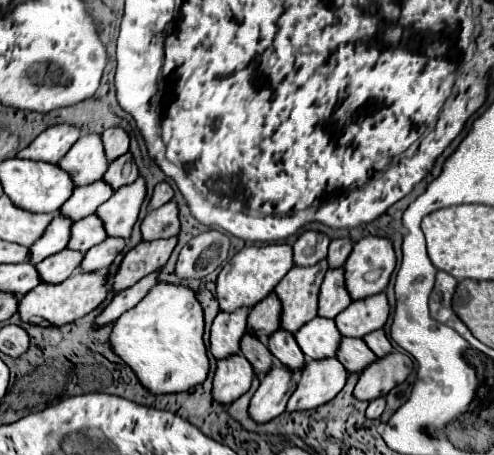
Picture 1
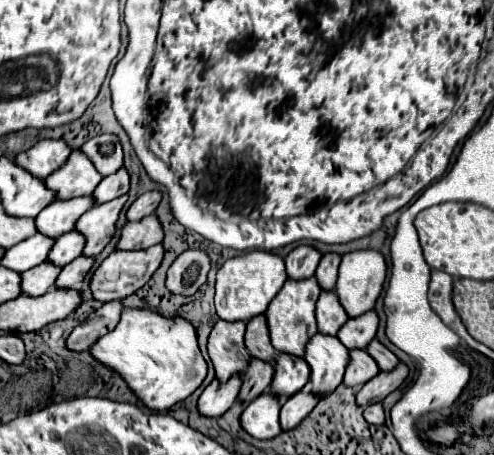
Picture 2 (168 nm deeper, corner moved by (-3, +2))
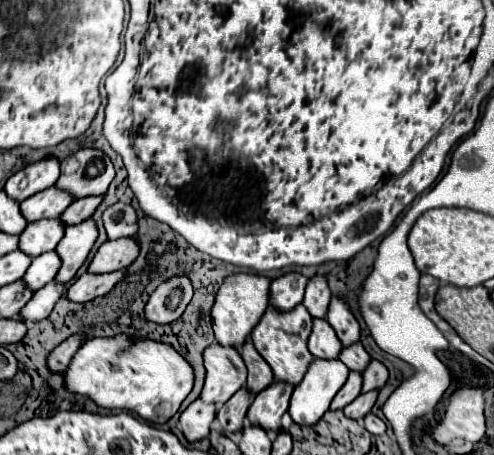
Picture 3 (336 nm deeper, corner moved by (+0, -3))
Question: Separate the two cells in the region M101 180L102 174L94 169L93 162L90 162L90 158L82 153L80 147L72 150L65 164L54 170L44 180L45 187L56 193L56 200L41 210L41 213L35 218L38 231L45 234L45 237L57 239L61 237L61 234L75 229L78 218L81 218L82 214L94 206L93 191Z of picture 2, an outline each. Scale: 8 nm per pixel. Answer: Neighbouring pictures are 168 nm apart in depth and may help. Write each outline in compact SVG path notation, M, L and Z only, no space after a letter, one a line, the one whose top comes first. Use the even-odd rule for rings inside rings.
M80 147L71 151L63 166L45 178L44 185L56 193L58 200L70 200L83 195L93 195L102 180L102 174L94 169L90 158L82 153Z
M83 195L70 200L56 199L35 218L38 231L45 237L60 238L75 229L78 218L94 206L92 195Z

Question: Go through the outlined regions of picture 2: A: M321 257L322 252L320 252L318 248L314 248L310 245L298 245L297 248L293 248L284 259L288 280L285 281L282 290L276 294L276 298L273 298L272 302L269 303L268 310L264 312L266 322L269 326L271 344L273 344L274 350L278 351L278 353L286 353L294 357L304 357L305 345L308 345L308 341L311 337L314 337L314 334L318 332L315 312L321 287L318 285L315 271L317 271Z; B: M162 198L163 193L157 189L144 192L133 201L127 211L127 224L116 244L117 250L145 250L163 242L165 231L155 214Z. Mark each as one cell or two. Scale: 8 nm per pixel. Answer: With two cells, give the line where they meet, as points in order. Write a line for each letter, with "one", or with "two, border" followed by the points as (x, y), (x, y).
A: two, border (314, 275), (301, 280), (288, 279)
B: two, border (154, 213), (145, 215), (139, 220), (127, 221)

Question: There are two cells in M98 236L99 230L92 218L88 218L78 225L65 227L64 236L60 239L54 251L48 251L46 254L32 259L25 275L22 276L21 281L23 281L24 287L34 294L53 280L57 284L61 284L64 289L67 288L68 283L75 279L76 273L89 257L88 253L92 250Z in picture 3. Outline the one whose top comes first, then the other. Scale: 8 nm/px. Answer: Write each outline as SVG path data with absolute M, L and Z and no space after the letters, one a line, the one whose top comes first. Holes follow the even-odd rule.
M92 218L78 225L65 227L64 236L54 248L60 257L61 266L53 281L61 284L64 289L67 288L68 283L75 279L76 273L89 257L88 253L92 250L98 236L99 230Z
M48 251L46 254L32 259L21 281L23 281L24 287L34 294L38 289L42 289L46 284L52 282L58 274L60 266L61 260L56 251Z

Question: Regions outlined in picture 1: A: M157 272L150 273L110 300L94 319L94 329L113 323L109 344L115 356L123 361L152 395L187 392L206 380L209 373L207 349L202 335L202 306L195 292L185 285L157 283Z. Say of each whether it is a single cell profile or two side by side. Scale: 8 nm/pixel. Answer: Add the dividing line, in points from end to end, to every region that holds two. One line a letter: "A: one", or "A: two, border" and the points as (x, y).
A: two, border (156, 282), (139, 301), (124, 311), (113, 323)

